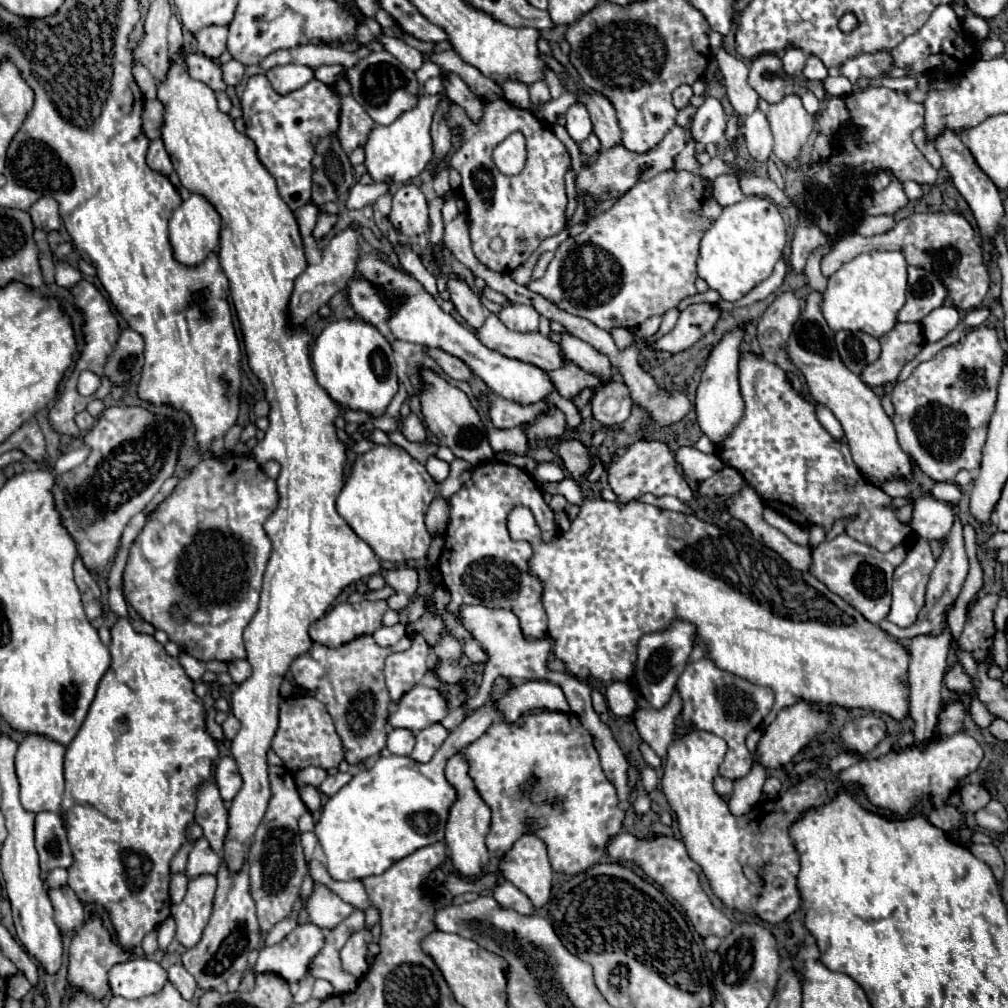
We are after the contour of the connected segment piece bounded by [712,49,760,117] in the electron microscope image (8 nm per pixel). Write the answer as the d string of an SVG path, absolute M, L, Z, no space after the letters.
M712 49L712 55L724 77L728 99L738 115L746 117L758 109L758 93L748 85L748 67L724 49Z

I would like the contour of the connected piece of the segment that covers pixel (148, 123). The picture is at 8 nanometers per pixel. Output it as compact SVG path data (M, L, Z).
M146 100L142 113L142 131L148 139L160 137L160 127L163 123L163 107L158 100Z

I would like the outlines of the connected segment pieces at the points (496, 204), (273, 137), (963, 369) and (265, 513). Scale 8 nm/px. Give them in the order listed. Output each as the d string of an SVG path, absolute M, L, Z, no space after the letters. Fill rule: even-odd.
M496 99L496 101L486 101L482 105L482 119L478 123L474 123L468 113L464 113L464 107L452 103L448 109L448 127L452 135L462 135L462 145L460 149L450 157L450 167L454 167L460 175L462 175L462 199L468 205L468 225L470 225L470 241L472 241L472 251L476 255L476 259L486 265L492 271L500 271L500 273L512 273L518 265L522 265L536 249L538 245L546 239L552 237L556 233L560 233L566 227L566 185L564 185L564 175L568 169L572 169L572 159L568 149L564 147L564 143L554 137L552 129L548 123L536 119L530 111L518 109L514 105L510 105L504 99ZM514 131L522 131L526 137L526 163L524 169L518 175L504 175L496 169L494 161L492 161L492 151L496 149L498 143L502 143L510 133ZM494 237L502 239L502 251L492 251L490 249L490 241Z
M254 75L248 79L242 95L242 113L246 121L246 135L256 143L258 157L276 179L278 191L286 205L296 211L310 203L310 161L314 157L314 145L320 137L338 131L340 101L332 87L312 79L292 95L278 95L266 75Z
M994 327L970 329L958 343L946 345L930 361L920 363L912 375L894 385L890 395L894 403L894 427L898 433L900 447L914 459L918 469L934 481L954 481L960 469L976 471L980 467L982 447L988 435L988 423L996 405L996 389L1002 377L1006 353L998 341Z
M232 455L224 463L218 463L214 457L202 459L188 477L178 481L174 493L158 507L156 515L148 519L130 547L124 571L124 595L134 611L156 629L166 631L170 641L200 661L218 659L226 663L246 659L242 631L258 609L262 575L272 549L262 525L276 507L276 481L270 479L252 457ZM174 603L188 615L188 621L182 625L170 615Z

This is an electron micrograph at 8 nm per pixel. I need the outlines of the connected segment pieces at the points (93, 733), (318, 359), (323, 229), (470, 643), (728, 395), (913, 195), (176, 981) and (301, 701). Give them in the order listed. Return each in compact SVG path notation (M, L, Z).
M118 617L114 627L110 629L112 643L112 665L102 677L96 697L90 705L90 711L74 737L74 741L66 749L66 765L64 765L64 777L66 777L66 793L62 801L62 817L64 817L64 829L68 833L68 845L72 849L74 863L68 867L68 887L78 895L78 899L86 905L100 905L108 913L108 919L114 927L114 939L124 949L134 949L142 943L144 935L156 929L164 919L170 917L170 897L168 897L168 883L170 883L170 859L172 855L186 843L186 827L194 819L194 805L196 805L196 787L204 781L204 777L210 777L212 765L218 759L218 745L216 741L206 733L206 713L202 699L194 693L194 683L182 669L178 657L170 657L164 647L146 633L140 633L132 627L128 617Z
M360 319L330 321L316 337L310 357L318 383L336 403L344 407L366 411L372 417L378 417L384 415L388 403L398 391L396 363L390 343L374 325Z
M322 213L322 215L318 217L316 229L314 229L314 237L316 237L316 239L322 239L322 237L334 227L336 219L338 219L338 215L326 215L326 213Z
M466 637L464 639L464 655L474 663L474 665L478 665L478 663L486 663L486 653L480 649L480 645L472 639L472 637Z
M742 325L726 331L722 339L712 347L706 361L706 369L702 371L694 407L698 413L700 429L710 437L712 443L720 443L736 427L736 423L744 413L744 401L738 387L738 361L740 361L740 345L742 345L744 333L746 331Z
M900 181L902 183L902 189L904 193L910 197L910 199L920 199L924 195L924 187L916 181Z
M172 965L168 969L168 979L180 991L180 995L184 999L192 1001L196 997L196 981L194 981L194 977L182 965Z
M298 695L282 699L280 703L280 727L272 739L272 751L284 761L288 769L304 769L304 767L322 767L332 769L344 759L342 741L334 729L332 717L324 709L324 705L310 697Z

